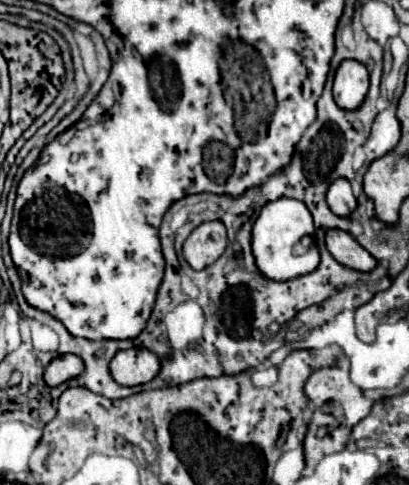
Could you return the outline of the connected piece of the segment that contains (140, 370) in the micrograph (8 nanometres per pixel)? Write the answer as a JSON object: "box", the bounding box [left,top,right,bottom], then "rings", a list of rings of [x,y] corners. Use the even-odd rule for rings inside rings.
{"box":[111,347,159,385],"rings":[[[133,347],[127,351],[119,351],[111,365],[111,375],[119,385],[143,385],[147,381],[151,381],[159,369],[159,357],[155,353],[151,353],[145,347]]]}

